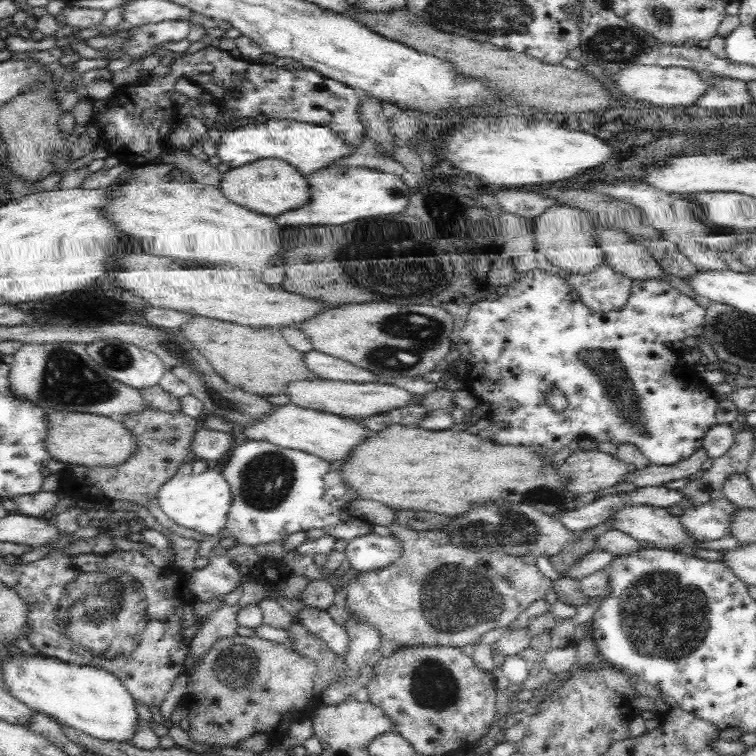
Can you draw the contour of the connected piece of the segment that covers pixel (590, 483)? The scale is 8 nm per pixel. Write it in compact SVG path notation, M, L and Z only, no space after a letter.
M599 450L570 453L560 466L572 478L568 491L578 495L613 487L627 472L638 469Z

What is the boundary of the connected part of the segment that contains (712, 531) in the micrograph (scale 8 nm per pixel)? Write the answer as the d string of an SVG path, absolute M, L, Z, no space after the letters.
M722 497L704 506L684 508L684 512L677 517L683 530L694 535L700 542L718 540L728 534L728 517L735 508L736 506Z

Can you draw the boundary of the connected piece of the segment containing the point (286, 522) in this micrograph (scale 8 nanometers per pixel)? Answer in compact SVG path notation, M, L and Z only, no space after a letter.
M250 440L228 452L222 475L231 490L232 502L227 512L226 525L219 533L221 538L235 538L236 545L254 547L280 540L284 542L290 534L310 528L322 528L329 536L342 540L352 540L361 534L371 532L373 524L344 512L344 506L358 498L356 491L350 491L336 465L330 465L328 461L315 454L276 446L263 440Z

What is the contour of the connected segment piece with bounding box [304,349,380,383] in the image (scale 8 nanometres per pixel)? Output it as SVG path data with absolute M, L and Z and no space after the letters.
M312 349L304 354L304 361L306 361L309 370L315 372L319 379L372 383L374 378L380 377L380 375L374 375L372 372L360 369L345 360L338 360L338 358Z

